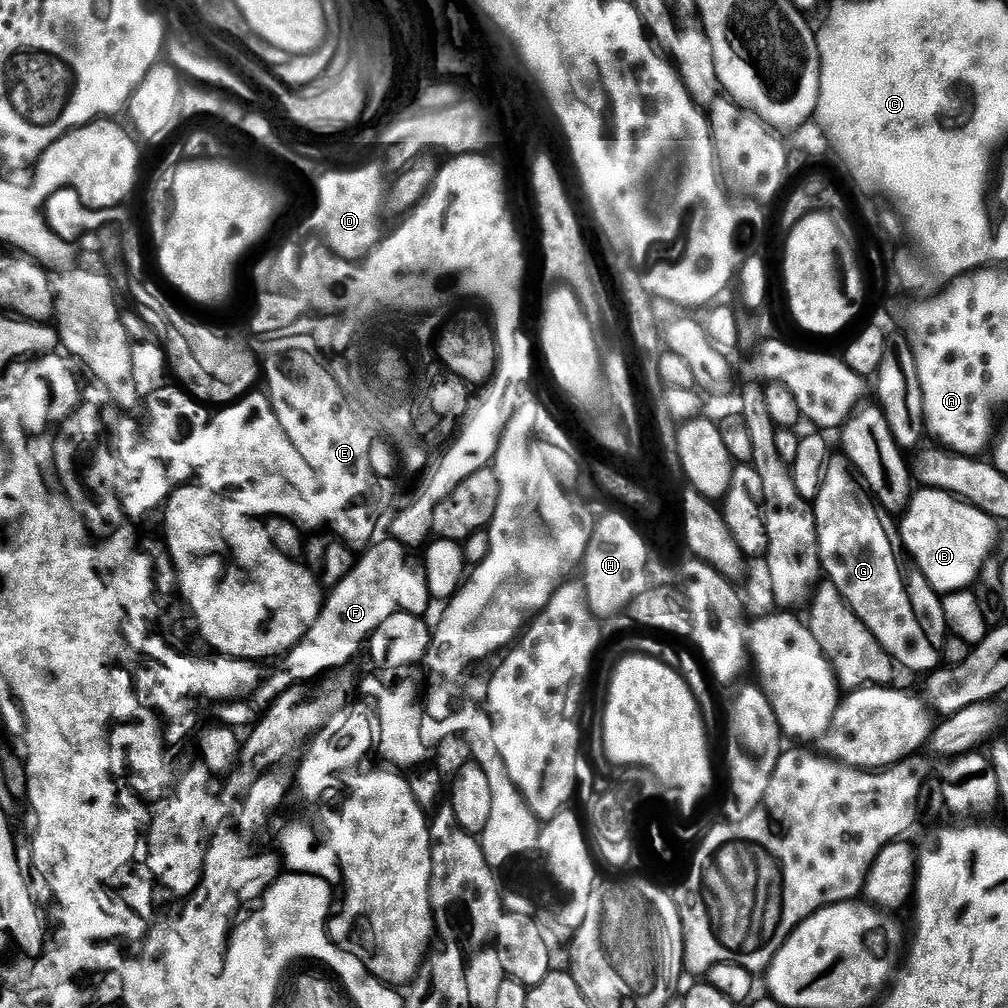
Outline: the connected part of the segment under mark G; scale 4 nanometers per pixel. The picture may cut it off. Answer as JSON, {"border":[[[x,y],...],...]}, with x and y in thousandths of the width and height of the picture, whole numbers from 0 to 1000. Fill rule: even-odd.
{"border":[[[829,450],[822,455],[808,503],[816,570],[837,590],[847,609],[851,609],[863,629],[871,633],[873,640],[894,664],[902,663],[916,669],[930,666],[935,659],[932,644],[930,647],[909,612],[889,558],[885,536],[881,533],[881,524],[877,521],[878,513],[840,452]]]}

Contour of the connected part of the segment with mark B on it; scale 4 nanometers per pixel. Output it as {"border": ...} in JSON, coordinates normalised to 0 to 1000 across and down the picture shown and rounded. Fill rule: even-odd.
{"border":[[[914,483],[906,491],[895,515],[893,536],[927,586],[932,589],[955,587],[967,580],[988,540],[988,516],[949,492],[921,483]]]}

